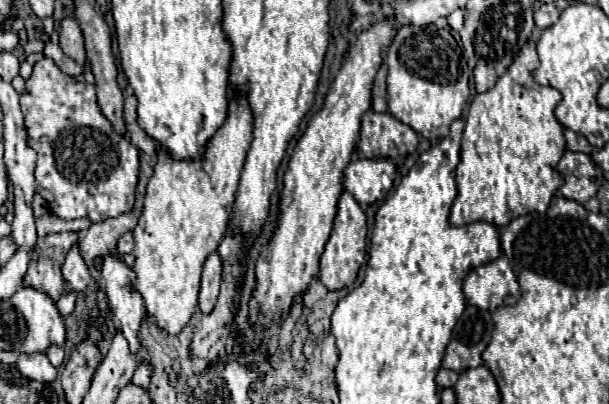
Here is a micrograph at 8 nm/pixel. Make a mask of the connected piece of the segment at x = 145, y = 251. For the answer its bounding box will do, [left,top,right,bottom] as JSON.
[132,99,252,335]

